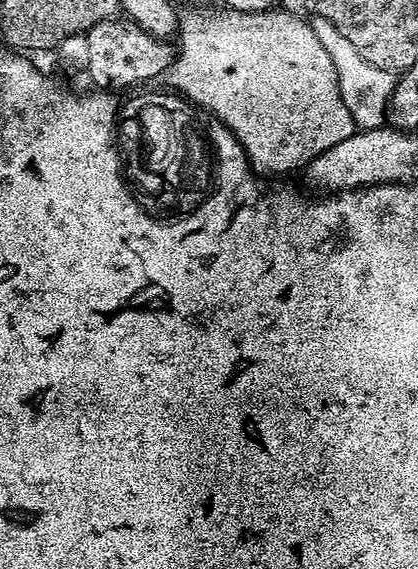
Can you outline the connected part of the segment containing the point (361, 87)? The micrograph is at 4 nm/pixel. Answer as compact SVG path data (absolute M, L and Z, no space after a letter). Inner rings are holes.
M314 16L309 23L312 30L317 34L319 42L325 46L325 50L327 50L331 60L333 60L333 66L338 76L340 96L345 106L347 106L347 110L349 110L356 127L362 131L382 127L387 120L388 105L392 99L397 81L396 73L371 66L355 50L355 46L347 38L343 37L339 30L335 29L333 22Z

